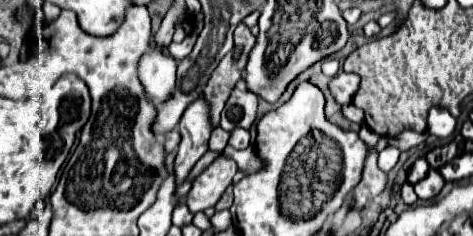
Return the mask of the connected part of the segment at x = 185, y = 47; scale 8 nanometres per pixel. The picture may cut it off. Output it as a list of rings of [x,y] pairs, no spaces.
[[[194,31],[193,35],[195,38],[185,38],[181,43],[172,42],[168,46],[170,55],[177,60],[182,60],[187,57],[195,45],[198,34]]]

